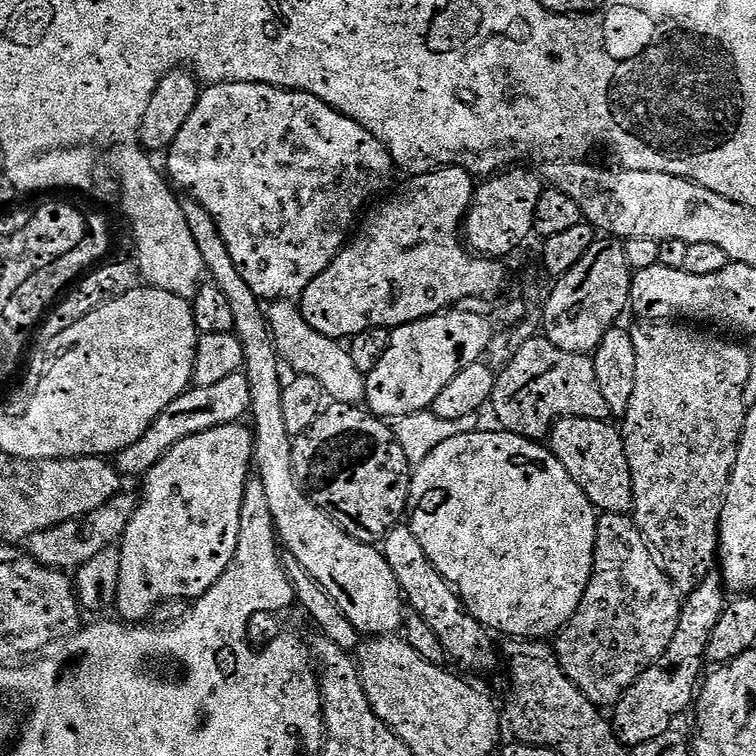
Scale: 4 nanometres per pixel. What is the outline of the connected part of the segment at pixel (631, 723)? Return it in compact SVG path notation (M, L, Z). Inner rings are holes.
M714 570L699 584L692 592L683 597L680 617L678 618L678 630L674 630L674 638L670 638L670 646L647 670L645 670L636 681L631 684L624 693L620 695L620 701L614 705L616 720L614 716L614 727L616 736L621 744L633 746L632 744L648 744L659 736L664 736L672 728L672 723L688 708L688 703L693 703L698 692L698 685L702 680L702 673L706 668L706 657L708 655L708 643L710 634L714 634L714 626L718 626L718 618L722 614L726 603L726 589L719 571Z

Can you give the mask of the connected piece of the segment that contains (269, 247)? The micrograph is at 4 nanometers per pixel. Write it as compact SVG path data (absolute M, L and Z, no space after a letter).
M254 82L213 84L205 87L200 93L190 118L186 118L186 126L178 130L178 138L174 138L171 148L167 149L167 156L166 172L171 183L177 189L185 188L191 199L197 200L199 204L206 206L206 210L210 210L222 234L222 242L226 242L226 250L230 250L230 258L234 258L234 266L238 266L238 274L242 274L246 286L250 286L250 290L254 290L254 294L264 302L295 301L299 298L306 290L306 286L310 286L310 282L314 282L314 278L318 278L318 274L322 274L322 270L326 270L326 266L334 262L340 249L348 243L358 217L377 199L375 196L391 182L392 172L394 173L392 155L388 153L386 146L382 146L382 142L374 138L374 134L358 126L358 122L354 122L349 116L343 116L338 110L334 110L309 92L295 92L289 88L275 88L269 84L255 84Z

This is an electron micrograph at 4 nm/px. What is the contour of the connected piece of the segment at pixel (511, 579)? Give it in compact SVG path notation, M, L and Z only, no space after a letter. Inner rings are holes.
M479 430L468 434L459 434L459 436L439 444L421 464L415 465L412 473L412 487L408 497L410 526L414 530L414 538L418 538L418 542L422 542L422 550L426 550L426 558L430 558L430 562L438 570L438 574L442 574L442 578L446 578L446 582L460 593L460 599L464 601L468 613L479 624L491 631L493 628L496 632L505 632L505 637L508 638L543 641L545 638L555 637L560 629L566 627L586 594L594 566L598 510L588 501L588 495L581 490L578 482L574 482L574 478L570 478L566 466L562 466L562 462L558 462L551 447L535 440L527 440L526 437L513 432L495 431Z

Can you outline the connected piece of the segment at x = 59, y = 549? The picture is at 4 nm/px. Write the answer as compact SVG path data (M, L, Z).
M121 494L114 497L106 506L98 506L85 516L70 518L50 530L38 530L38 534L30 534L26 541L26 551L29 556L48 568L59 568L61 570L75 570L80 568L94 554L99 554L104 548L111 548L123 536L130 518L136 512L138 500L134 495Z

